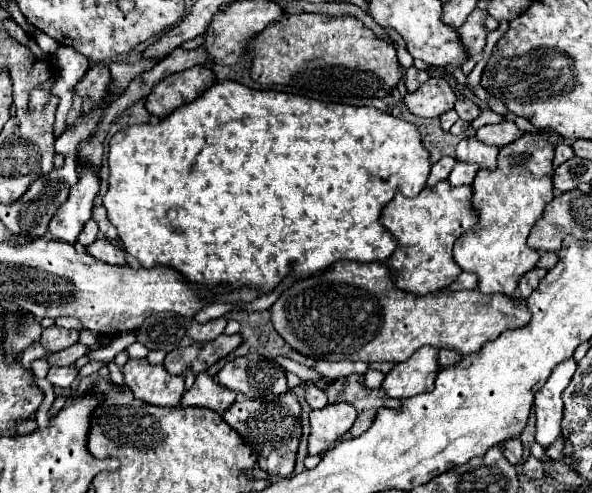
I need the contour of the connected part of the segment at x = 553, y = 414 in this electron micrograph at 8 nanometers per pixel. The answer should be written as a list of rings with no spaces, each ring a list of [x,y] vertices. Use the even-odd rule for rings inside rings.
[[[570,357],[550,373],[548,381],[534,395],[534,413],[536,413],[536,441],[542,447],[548,447],[560,437],[562,421],[562,391],[568,387],[576,371],[576,361]]]

